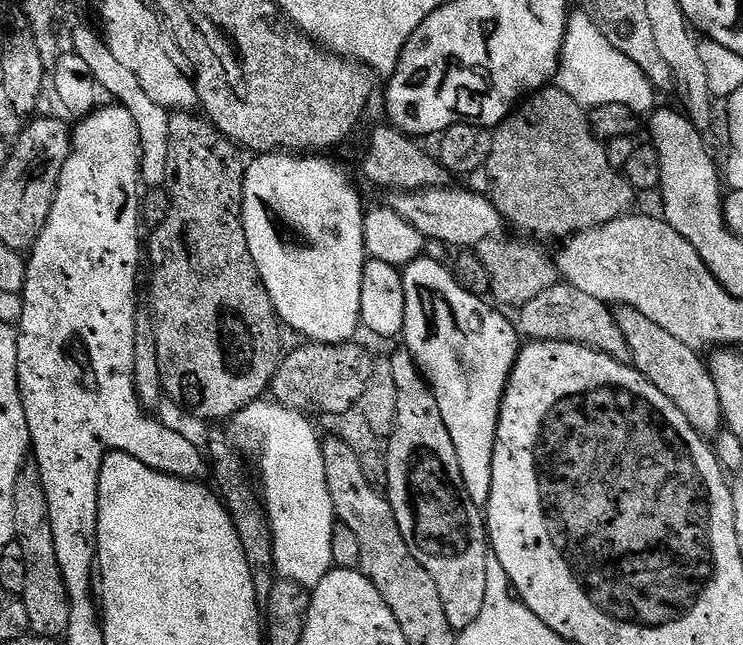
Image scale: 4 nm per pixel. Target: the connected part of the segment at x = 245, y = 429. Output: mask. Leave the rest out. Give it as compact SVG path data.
M261 398L232 417L230 427L244 444L264 440L258 484L272 527L275 575L311 590L334 567L330 538L332 527L338 521L332 508L330 490L326 486L326 466L320 449L322 440L316 437L307 418L303 411L287 408L272 398Z

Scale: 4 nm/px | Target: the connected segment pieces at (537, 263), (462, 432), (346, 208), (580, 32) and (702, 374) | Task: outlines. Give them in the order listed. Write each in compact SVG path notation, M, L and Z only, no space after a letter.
M504 239L483 240L476 245L474 255L480 259L480 264L488 275L488 284L492 287L491 299L497 305L505 304L500 305L505 309L519 310L524 304L533 301L542 291L555 286L561 275L556 268L555 259L551 255L547 256L542 249L535 248L532 244L523 244L520 240Z
M428 254L419 256L402 269L404 294L402 344L414 358L418 370L424 375L424 380L438 402L442 422L446 422L446 430L450 430L454 450L458 453L458 467L462 469L462 482L466 482L466 494L470 494L470 502L474 502L474 506L484 510L487 509L490 486L494 482L492 467L500 407L522 344L520 340L516 341L517 325L512 320L508 321L503 316L505 315L503 311L497 310L487 299L479 300L474 293L467 292L469 289L456 281L456 275L447 263L439 264L438 261L431 260L430 256Z
M270 152L255 157L253 164L244 169L244 229L246 242L250 246L250 254L254 258L254 266L258 266L258 274L270 294L270 302L274 306L277 317L285 325L288 324L296 332L301 332L309 341L328 344L344 344L353 339L356 331L361 331L360 303L362 302L362 274L366 263L364 251L364 214L366 205L360 201L348 172L340 164L335 164L324 154L285 154Z
M573 11L568 17L564 45L560 51L560 71L556 73L555 83L574 102L578 102L585 110L606 106L607 103L629 104L633 103L632 92L649 91L647 78L622 54L622 50L614 50L610 42L598 30L598 26L588 17L587 11Z
M620 306L614 313L623 337L629 342L632 367L654 386L658 386L658 390L662 390L662 394L666 394L666 398L678 406L678 410L682 410L686 422L694 426L699 436L719 436L725 427L724 411L718 398L718 386L710 374L705 357L697 349L686 346L686 342L678 342L678 338L662 330L662 326L650 322L646 314L638 314L638 310Z

